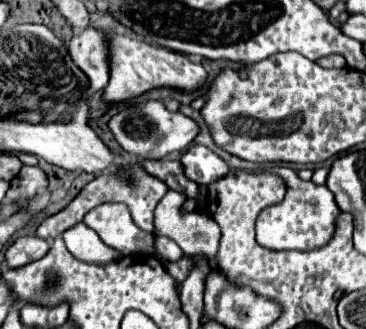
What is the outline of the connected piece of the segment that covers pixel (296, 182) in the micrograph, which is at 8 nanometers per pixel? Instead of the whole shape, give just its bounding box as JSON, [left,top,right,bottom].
[256,168,340,250]

